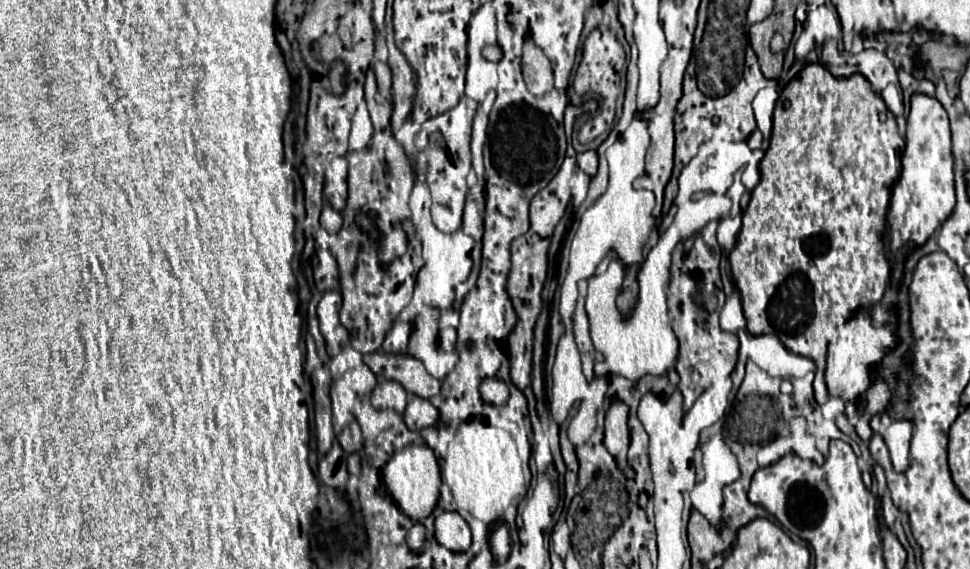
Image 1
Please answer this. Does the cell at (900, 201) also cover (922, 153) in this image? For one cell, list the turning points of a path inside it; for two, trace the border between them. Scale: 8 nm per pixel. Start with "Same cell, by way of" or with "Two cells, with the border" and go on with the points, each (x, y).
Same cell, by way of (911, 177)

